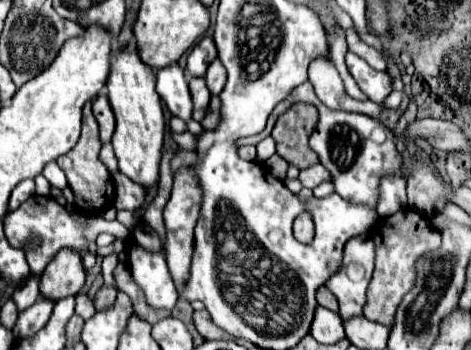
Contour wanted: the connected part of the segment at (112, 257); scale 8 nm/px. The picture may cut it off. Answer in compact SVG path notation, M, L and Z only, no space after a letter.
M111 251L109 255L103 257L103 277L105 277L107 285L115 285L115 281L113 281L113 269L117 267L117 263L119 263L119 259L117 259L115 251Z

